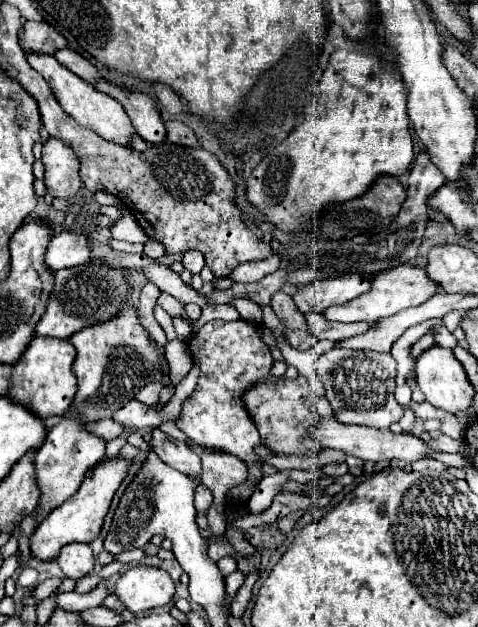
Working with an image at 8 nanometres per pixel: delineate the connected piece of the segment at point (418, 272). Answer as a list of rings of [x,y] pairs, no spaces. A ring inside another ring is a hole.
[[[402,264],[396,266],[392,270],[384,270],[380,274],[374,276],[372,280],[372,290],[350,300],[348,306],[332,306],[328,308],[322,316],[330,322],[360,322],[360,320],[380,320],[380,318],[388,318],[400,310],[418,306],[422,302],[426,302],[428,298],[432,298],[440,288],[436,288],[436,284],[432,284],[428,280],[428,274],[424,268],[418,266],[410,266],[410,264]]]

